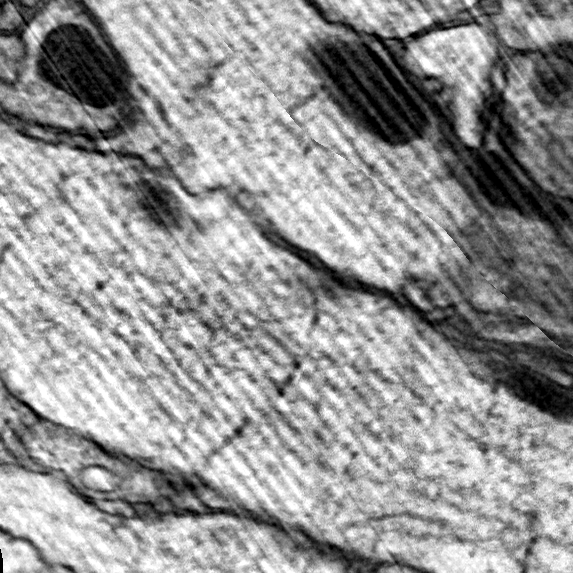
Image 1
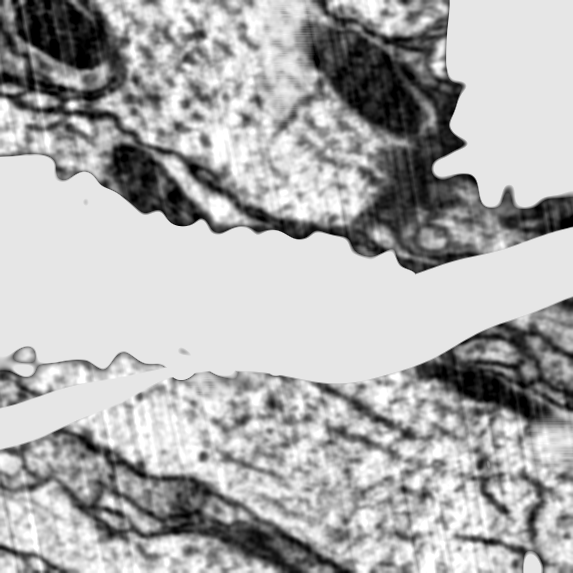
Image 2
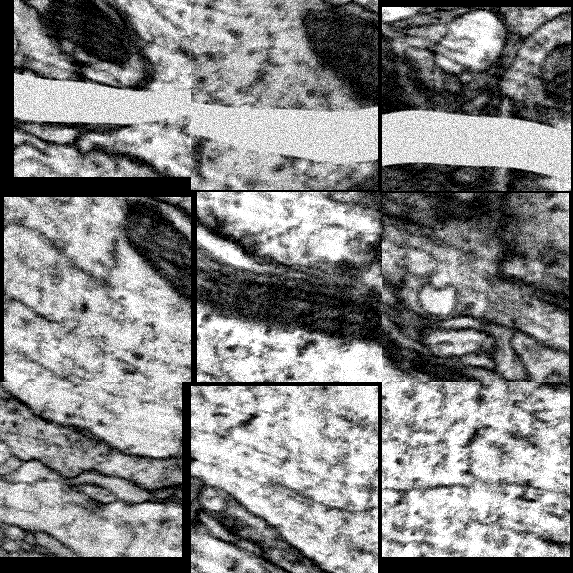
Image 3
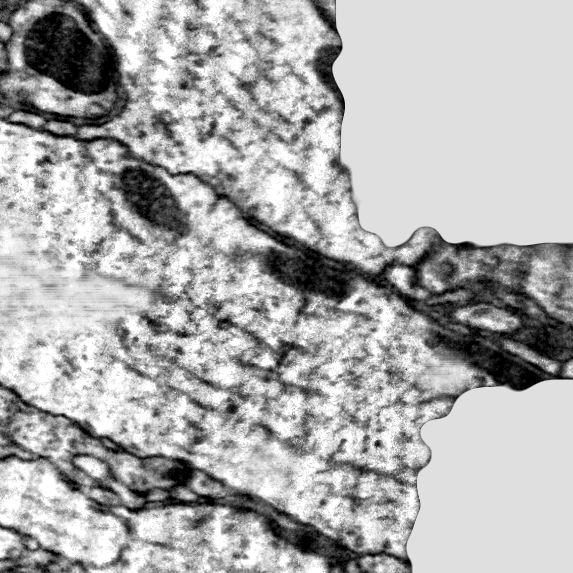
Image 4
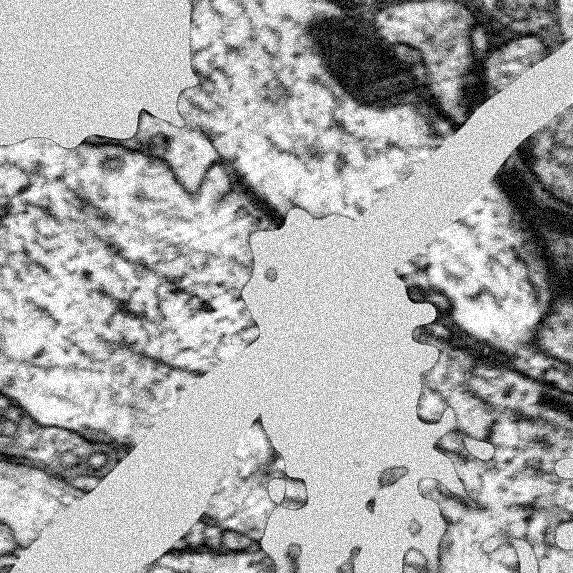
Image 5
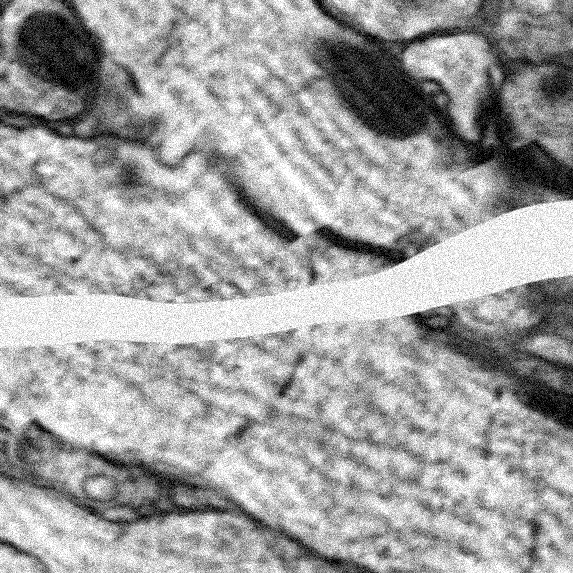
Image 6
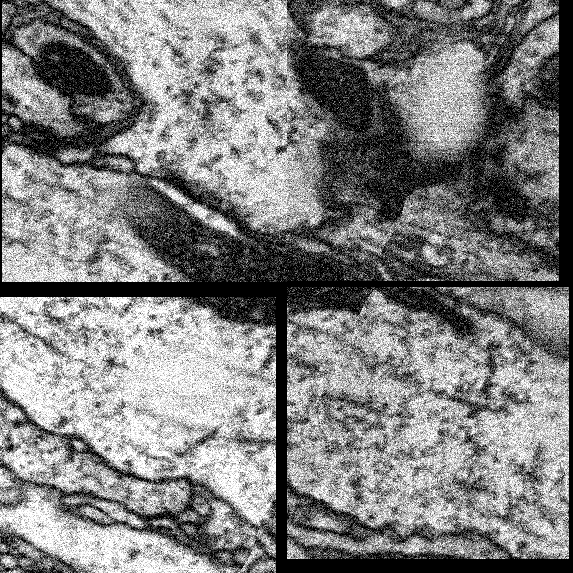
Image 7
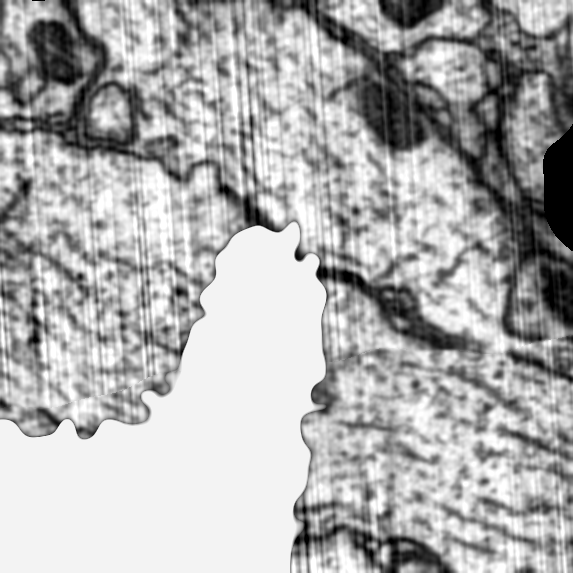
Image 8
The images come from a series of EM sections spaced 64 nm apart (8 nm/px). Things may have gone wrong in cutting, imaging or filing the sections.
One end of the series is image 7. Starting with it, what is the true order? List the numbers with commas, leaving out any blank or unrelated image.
7, 3, 2, 4, 1, 6, 5, 8

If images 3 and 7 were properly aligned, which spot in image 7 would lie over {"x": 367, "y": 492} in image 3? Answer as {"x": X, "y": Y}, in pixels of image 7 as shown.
{"x": 376, "y": 429}

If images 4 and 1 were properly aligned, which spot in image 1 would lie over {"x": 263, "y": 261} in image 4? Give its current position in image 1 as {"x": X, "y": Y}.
{"x": 276, "y": 274}

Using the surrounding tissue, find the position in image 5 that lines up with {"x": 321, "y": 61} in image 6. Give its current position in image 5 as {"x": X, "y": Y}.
{"x": 299, "y": 37}

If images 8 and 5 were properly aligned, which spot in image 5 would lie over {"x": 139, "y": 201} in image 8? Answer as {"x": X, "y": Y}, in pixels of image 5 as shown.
{"x": 150, "y": 202}

